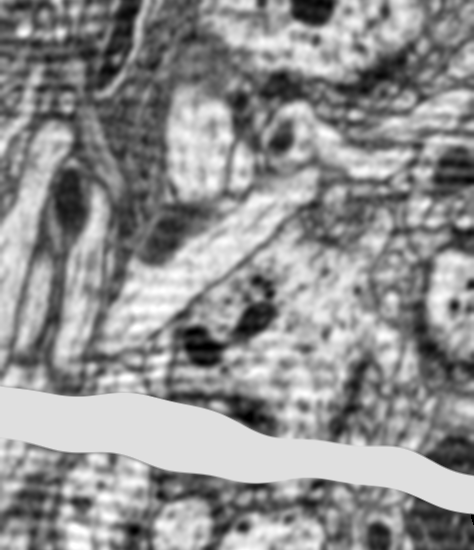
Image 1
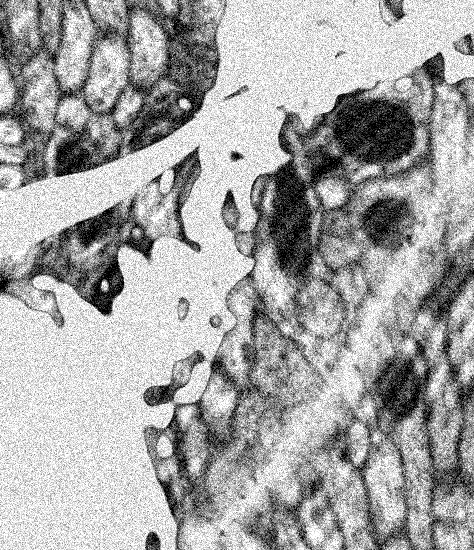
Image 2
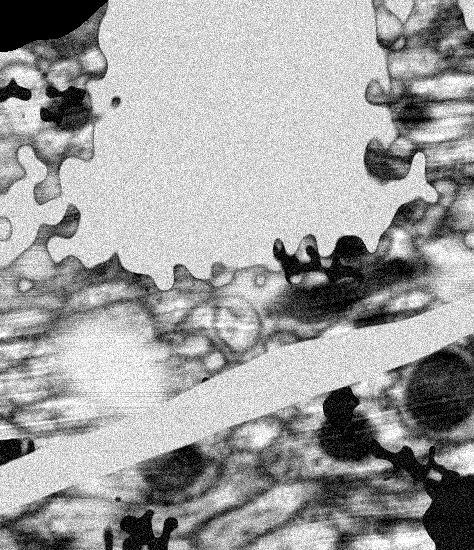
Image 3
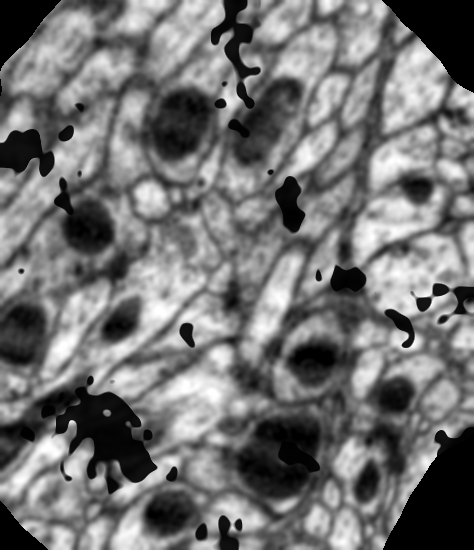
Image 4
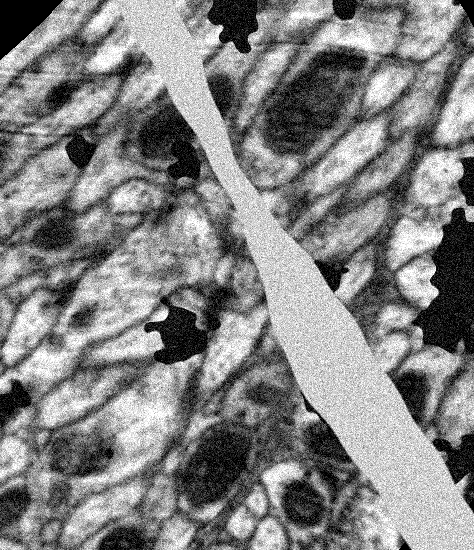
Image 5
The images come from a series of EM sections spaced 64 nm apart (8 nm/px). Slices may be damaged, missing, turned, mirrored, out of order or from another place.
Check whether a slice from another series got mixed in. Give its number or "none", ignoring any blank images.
1

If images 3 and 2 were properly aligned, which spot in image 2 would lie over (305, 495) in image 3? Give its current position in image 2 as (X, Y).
(457, 253)

